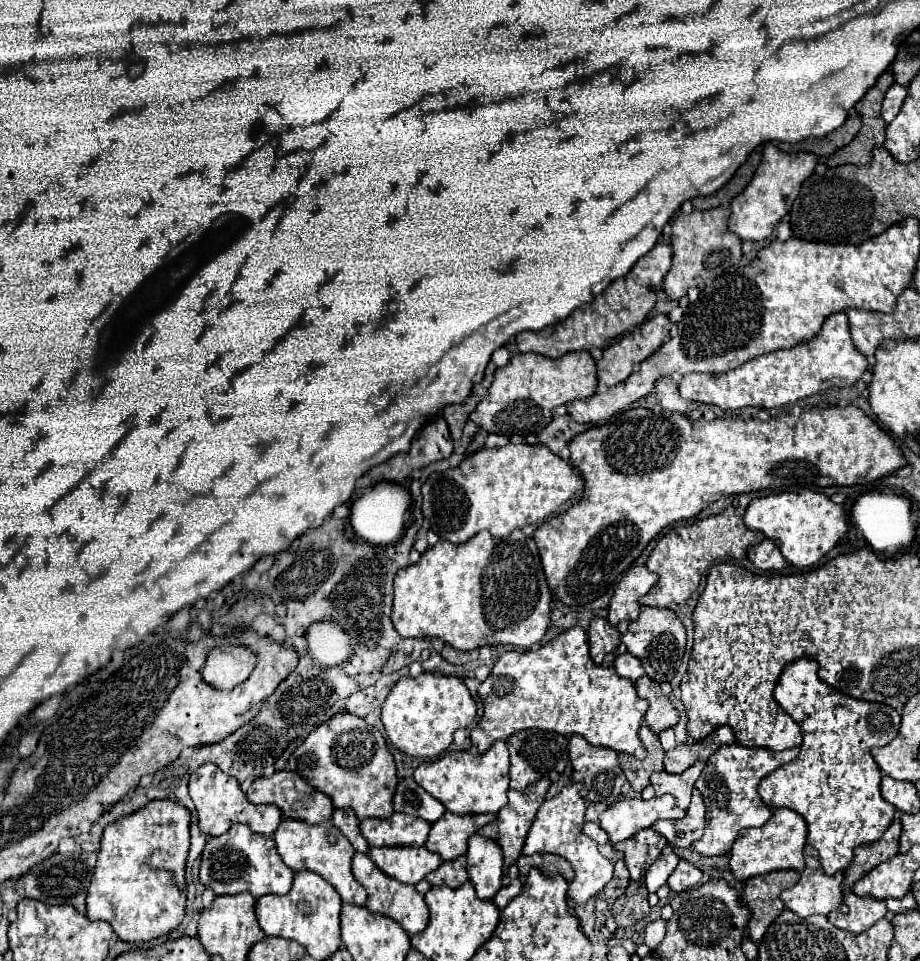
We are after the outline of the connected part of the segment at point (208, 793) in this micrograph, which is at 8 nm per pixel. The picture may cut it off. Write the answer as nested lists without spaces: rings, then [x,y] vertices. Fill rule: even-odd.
[[[205,763],[197,771],[191,773],[191,777],[189,777],[189,795],[191,795],[191,799],[195,803],[195,809],[197,809],[199,829],[205,835],[211,835],[211,837],[223,835],[233,823],[245,823],[251,831],[255,831],[259,835],[273,835],[275,829],[281,823],[281,817],[283,817],[283,815],[279,815],[277,807],[249,803],[245,793],[241,791],[237,779],[231,777],[231,775],[225,775],[213,763]]]

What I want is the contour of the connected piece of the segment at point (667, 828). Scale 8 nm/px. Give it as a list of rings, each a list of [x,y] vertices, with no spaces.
[[[693,791],[693,799],[691,805],[685,813],[683,819],[679,821],[659,821],[655,823],[655,831],[659,831],[659,835],[663,835],[669,845],[673,847],[691,847],[705,829],[705,805],[703,805],[703,797],[699,795],[699,791]]]

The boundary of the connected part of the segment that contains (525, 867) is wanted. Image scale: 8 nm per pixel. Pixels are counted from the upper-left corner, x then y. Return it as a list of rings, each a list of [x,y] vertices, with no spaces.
[[[537,853],[537,855],[531,855],[531,857],[523,855],[517,861],[517,867],[519,867],[519,873],[527,873],[531,867],[537,867],[545,877],[563,875],[567,879],[567,883],[571,883],[571,879],[575,875],[571,871],[571,865],[565,859],[559,859],[557,855],[551,855],[551,853]]]

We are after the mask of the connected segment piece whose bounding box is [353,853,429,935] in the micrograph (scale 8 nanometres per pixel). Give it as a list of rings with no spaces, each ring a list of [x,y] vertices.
[[[355,853],[355,857],[353,857],[353,875],[365,887],[365,891],[369,893],[365,907],[371,913],[379,913],[379,915],[391,917],[409,935],[417,935],[417,933],[421,933],[427,927],[429,909],[427,909],[427,905],[423,901],[423,895],[419,895],[413,885],[405,885],[405,883],[399,883],[397,879],[391,879],[389,875],[383,875],[383,871],[379,871],[375,867],[375,863],[369,859],[369,855],[365,855],[365,853],[363,855]]]

